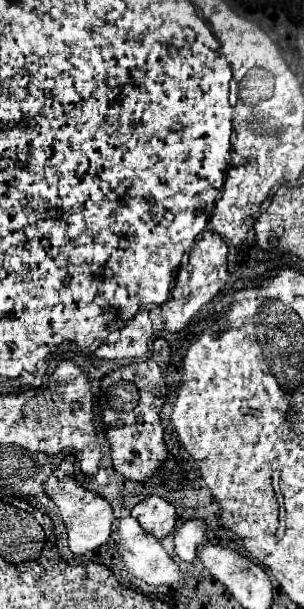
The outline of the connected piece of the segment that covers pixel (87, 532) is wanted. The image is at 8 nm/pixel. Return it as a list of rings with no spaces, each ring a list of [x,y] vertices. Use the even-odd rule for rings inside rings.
[[[68,456],[62,461],[60,466],[52,472],[52,476],[46,480],[44,484],[44,490],[46,494],[54,500],[54,504],[60,508],[60,514],[62,514],[62,520],[68,528],[68,546],[74,554],[84,554],[88,550],[94,550],[102,544],[108,542],[110,534],[112,534],[112,520],[114,520],[114,510],[112,506],[100,496],[100,494],[94,494],[86,488],[82,488],[72,470],[74,470],[75,459],[72,456]]]

